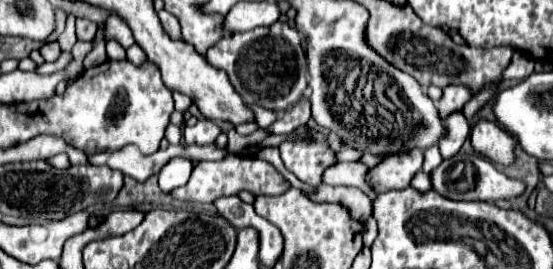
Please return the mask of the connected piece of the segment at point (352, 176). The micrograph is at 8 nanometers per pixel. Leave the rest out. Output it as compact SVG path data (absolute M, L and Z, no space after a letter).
M335 163L327 167L321 175L321 183L325 185L351 185L361 191L365 191L371 199L375 199L375 193L365 183L367 167L363 163Z

